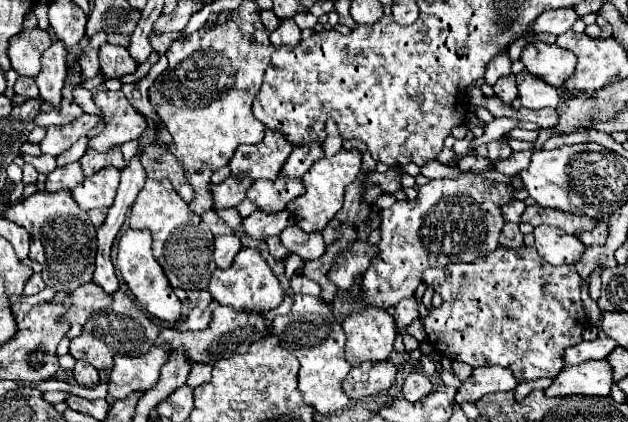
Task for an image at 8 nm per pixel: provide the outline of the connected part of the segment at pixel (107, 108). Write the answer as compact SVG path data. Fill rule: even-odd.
M99 91L93 101L103 113L105 129L87 141L89 149L109 151L113 147L121 147L127 141L139 139L147 129L145 117L131 107L121 91Z

